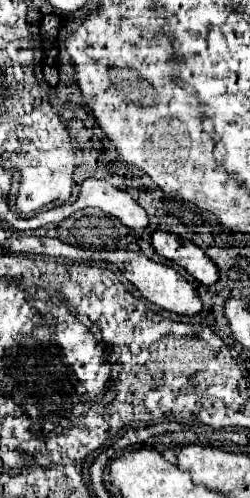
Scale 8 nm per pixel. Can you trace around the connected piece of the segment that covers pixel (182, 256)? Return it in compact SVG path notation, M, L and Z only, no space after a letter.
M157 230L151 234L151 244L159 256L185 268L197 282L211 286L219 280L217 266L193 242L179 238L177 234Z

